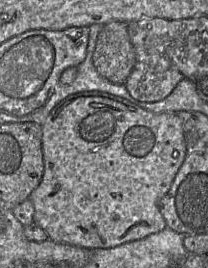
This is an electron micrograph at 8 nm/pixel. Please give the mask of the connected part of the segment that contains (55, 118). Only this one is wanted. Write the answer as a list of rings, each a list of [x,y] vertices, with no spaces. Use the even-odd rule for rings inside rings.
[[[100,91],[81,92],[59,103],[48,115],[42,127],[42,151],[44,172],[40,184],[31,192],[34,205],[34,221],[47,233],[48,238],[57,243],[65,243],[85,249],[108,249],[121,244],[141,240],[164,230],[167,225],[160,211],[159,202],[168,193],[186,157],[186,139],[182,121],[177,113],[155,114],[130,101]]]

